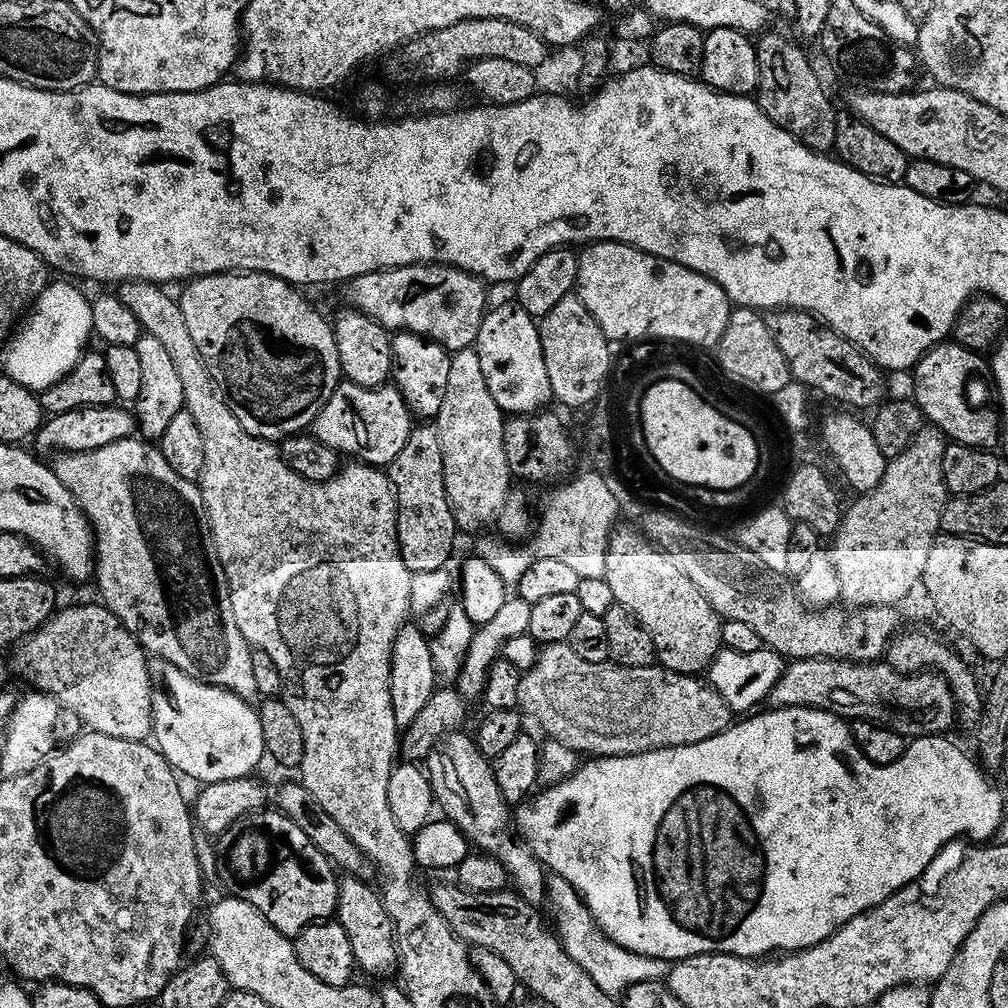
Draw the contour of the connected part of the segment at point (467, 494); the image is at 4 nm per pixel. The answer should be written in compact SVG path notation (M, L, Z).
M475 347L463 348L461 352L452 356L450 382L446 386L446 398L442 402L442 408L444 416L436 415L434 427L437 430L437 437L442 438L445 484L456 527L461 533L476 532L479 528L490 527L491 524L493 527L499 521L500 512L508 505L513 495L514 477L504 449L506 416L500 411L486 386L486 374L482 374L482 362L478 358Z

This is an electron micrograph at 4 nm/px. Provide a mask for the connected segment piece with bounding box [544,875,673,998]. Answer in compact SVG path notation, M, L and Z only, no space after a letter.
M553 875L547 879L544 895L546 907L548 906L554 918L554 930L563 948L606 994L620 998L636 984L667 981L672 972L673 962L638 955L618 946L598 928L596 920L585 907L579 893L560 876Z

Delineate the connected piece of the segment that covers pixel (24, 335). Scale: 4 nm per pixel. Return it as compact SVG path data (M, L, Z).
M49 283L2 348L3 375L9 376L23 388L28 388L37 394L54 387L56 383L62 382L75 371L86 356L84 347L87 346L88 339L93 339L94 336L93 301L87 300L75 288L77 287L75 283L64 283L68 284Z

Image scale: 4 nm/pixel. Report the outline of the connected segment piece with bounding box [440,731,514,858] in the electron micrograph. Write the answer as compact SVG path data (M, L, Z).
M458 731L448 736L448 756L444 756L440 764L444 764L444 772L452 772L452 776L456 776L456 784L452 784L452 788L460 788L460 792L464 792L464 804L468 804L468 808L472 808L476 816L468 816L468 812L464 812L464 816L456 816L453 823L475 847L476 844L480 847L477 849L502 858L507 855L510 847L508 827L509 830L513 827L514 812L499 790L493 761L480 753L480 748L471 735L464 735L463 731Z

